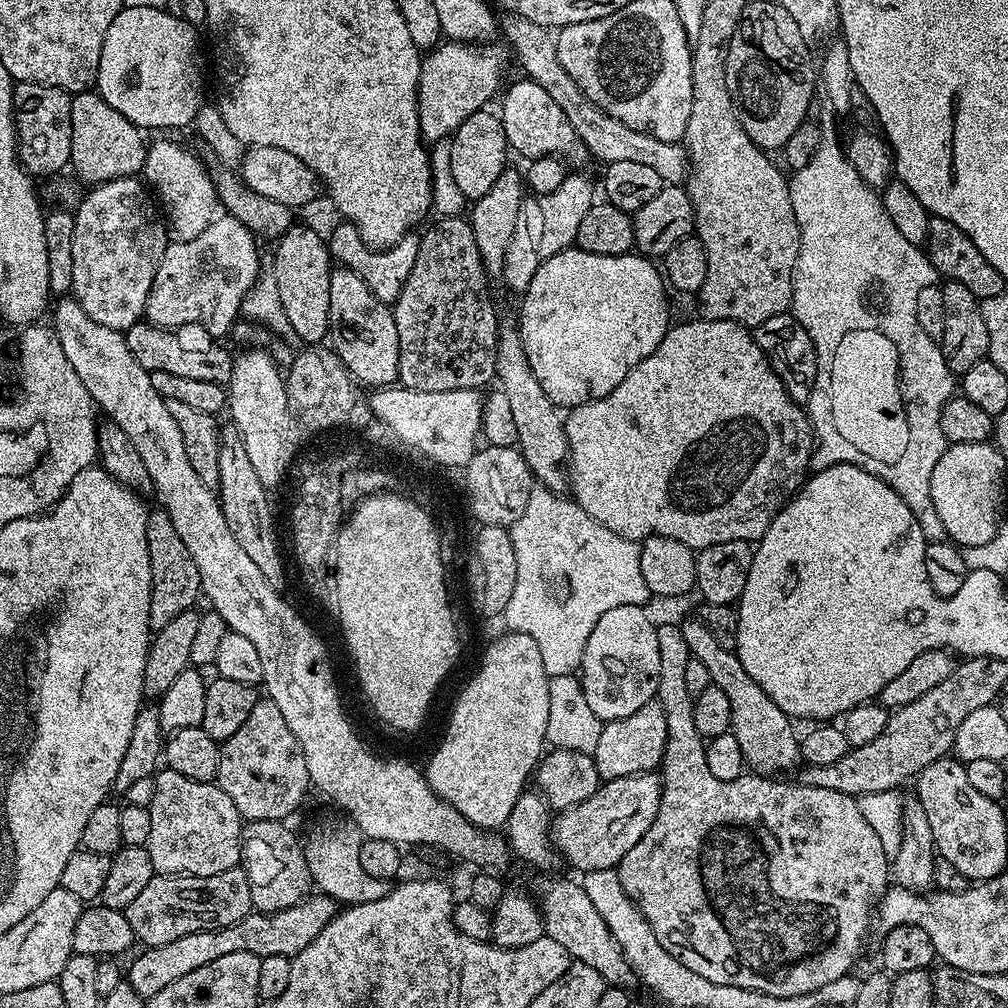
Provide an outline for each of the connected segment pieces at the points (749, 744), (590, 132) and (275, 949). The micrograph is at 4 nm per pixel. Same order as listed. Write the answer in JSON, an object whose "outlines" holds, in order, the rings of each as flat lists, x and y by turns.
{"outlines":[[[703,619,683,621,680,629,682,638,686,638,686,646,692,652,692,658,706,666,712,683,720,687,730,702,730,734,742,750,744,764,752,767,749,769,753,773,770,777,784,774,780,772,788,772,792,767,795,769,801,763,800,742,798,732,792,729,793,721,790,717,778,706,774,706,774,698,770,698,766,690,762,690,762,686,750,678,750,674,746,674,744,661,736,657,733,649,718,642]],[[508,14,503,18,505,20,501,19,498,24,499,31,504,31,509,46,516,51,516,60,524,67,523,75,542,86,542,90,546,90,546,94,554,98,554,103,562,109,562,114,570,118,570,126,574,126,578,138,587,146,589,157,593,161,604,160,605,165,614,162,639,162,653,168,668,184,680,184,685,179,690,165,688,153,679,143,662,142,606,114,597,104,590,102,582,94,574,78,570,78,566,70,562,70,562,62,558,62,556,37,549,29,538,26,538,22,529,22,521,16]],[[309,894,299,900,294,906,277,912,248,913,246,918,234,922,234,926,226,926,218,930,202,930,198,934,185,934,182,938,174,938,174,942,166,942,162,946,145,947,141,956,132,960,132,965,126,968,126,983,145,998,158,994,158,990,166,990,166,986,178,982,185,974,206,966,206,962,214,962,225,954,249,952,255,956,282,954,289,958,297,956,326,926,338,911,338,904,331,897,323,894]]]}

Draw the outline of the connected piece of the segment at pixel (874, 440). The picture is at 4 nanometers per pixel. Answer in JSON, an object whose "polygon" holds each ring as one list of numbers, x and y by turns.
{"polygon":[[824,106,818,117,820,125,820,141,818,150,814,150,814,158,806,162,806,166,795,169,791,173,788,181,790,190,790,202,794,206,794,218,800,227,800,253,796,259,796,272,792,276,792,307,791,315,796,317,802,327,808,331,810,338,816,347,816,357,818,358,818,374,816,375,815,391,821,392,820,400,824,403,824,408,828,411,828,416,832,419,832,424,817,423,814,428,814,436,818,443,815,445,812,454,812,463,810,465,812,472,820,472,824,468,829,468,835,464,856,464,862,470,882,478,886,486,890,486,910,506,918,526,922,530,925,541,940,542,945,539,944,527,939,520,938,514,934,508,928,508,930,499,930,474,934,474,934,462,942,458,946,441,942,434,942,426,939,425,940,411,949,399,954,396,958,388,957,377,946,366,946,358,942,358,942,350,937,341,929,338,922,331,922,326,918,326,918,314,914,310,918,307,918,293,926,286,936,284,938,273,933,268,932,263,928,261,925,249,923,247,906,242,902,234,894,227,894,222,884,212,884,201,873,189,869,188,854,166,848,161,842,147,841,137,838,135,838,117,836,111,831,106]]}

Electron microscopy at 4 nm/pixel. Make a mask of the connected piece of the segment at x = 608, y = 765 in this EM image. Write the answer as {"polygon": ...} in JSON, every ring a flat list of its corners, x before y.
{"polygon":[[653,698,646,706,634,710,626,718,618,718,605,723,598,746,591,752,601,781,626,778,659,769,666,746,666,716,659,700]]}

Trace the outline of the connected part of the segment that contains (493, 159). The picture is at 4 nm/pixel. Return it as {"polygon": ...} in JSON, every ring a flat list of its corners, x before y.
{"polygon":[[481,110,470,114,462,126,452,133,448,149,450,150,450,174,452,175,452,187,457,193,460,192,474,202,494,186,498,174,502,174,509,167,510,149,508,139,504,133,504,127,499,115,495,111]]}

